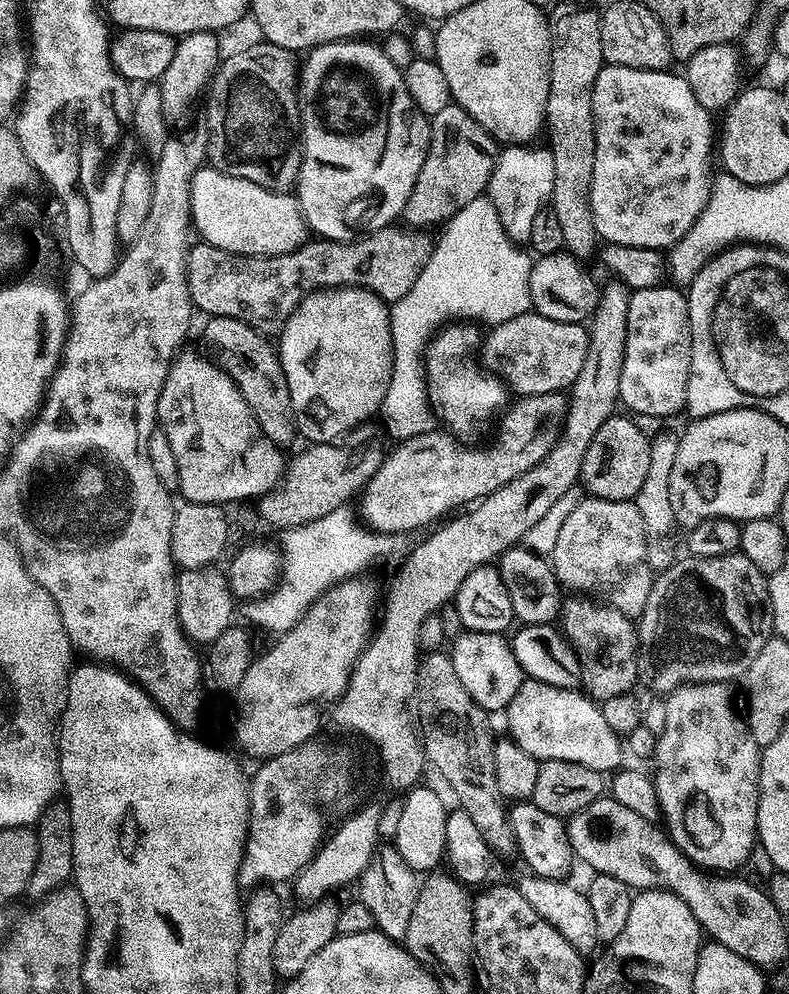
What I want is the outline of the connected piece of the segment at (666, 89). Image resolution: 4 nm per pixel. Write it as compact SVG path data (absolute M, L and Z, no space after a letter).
M605 64L594 82L594 98L592 99L592 113L594 114L594 178L590 182L590 206L596 227L597 237L601 241L622 246L642 246L667 250L672 248L686 234L706 206L712 189L713 173L708 173L708 159L714 156L714 132L712 136L713 113L707 112L694 98L694 90L690 90L683 75L672 73L672 70L658 68L631 68L630 66L614 66Z

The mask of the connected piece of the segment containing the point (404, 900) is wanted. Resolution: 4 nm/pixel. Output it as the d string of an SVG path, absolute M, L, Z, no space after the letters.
M381 843L372 856L372 861L360 875L358 898L366 906L366 910L370 910L373 925L378 931L394 941L402 942L406 938L406 929L410 926L410 914L414 911L420 886L417 872L406 866L402 854L398 854L398 850L391 843Z

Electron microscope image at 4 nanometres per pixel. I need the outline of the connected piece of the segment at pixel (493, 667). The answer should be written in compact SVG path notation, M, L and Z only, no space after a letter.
M464 630L457 640L451 641L450 655L462 686L466 686L473 702L489 714L503 713L526 679L522 666L518 666L518 658L514 658L509 637L499 632Z

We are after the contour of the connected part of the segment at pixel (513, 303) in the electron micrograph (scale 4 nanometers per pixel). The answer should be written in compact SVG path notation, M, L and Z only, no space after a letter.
M487 195L474 198L462 206L462 210L458 210L458 214L443 225L440 234L431 245L428 260L414 286L410 286L408 293L391 305L388 313L392 335L392 373L382 417L385 426L392 432L415 434L437 431L436 411L427 398L422 398L422 357L428 341L441 325L453 318L469 318L474 322L486 320L488 325L495 326L533 311L530 298L533 257L506 234L498 218L498 210L494 210Z

